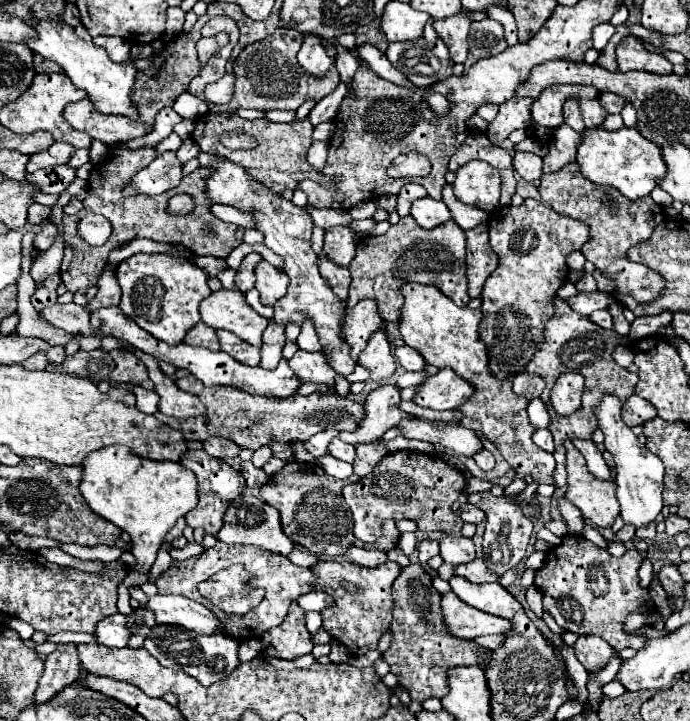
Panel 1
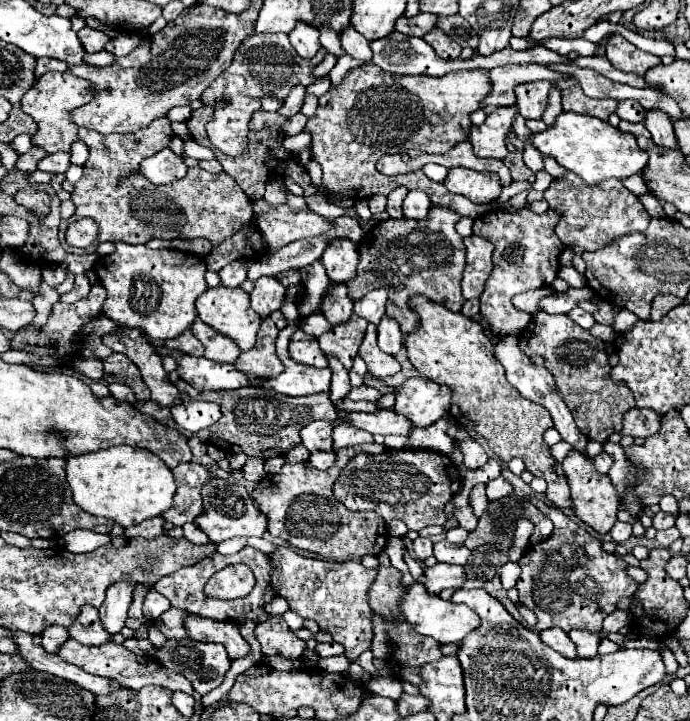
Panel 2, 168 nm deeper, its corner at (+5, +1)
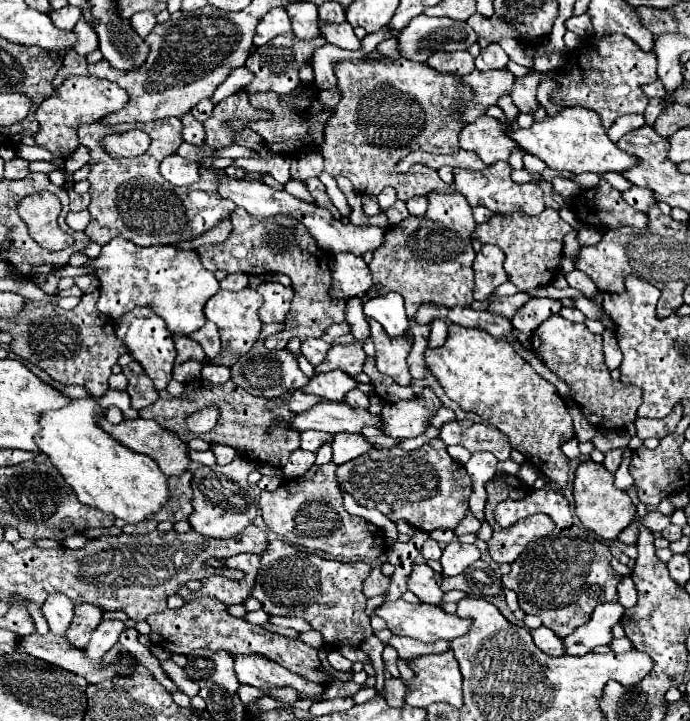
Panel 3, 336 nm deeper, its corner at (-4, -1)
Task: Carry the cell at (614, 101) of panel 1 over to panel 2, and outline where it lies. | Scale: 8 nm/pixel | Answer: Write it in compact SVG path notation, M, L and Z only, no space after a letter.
M632 99L618 101L616 113L618 113L620 119L626 119L626 121L642 121L644 115L646 115L644 107L642 107L638 101L632 101Z

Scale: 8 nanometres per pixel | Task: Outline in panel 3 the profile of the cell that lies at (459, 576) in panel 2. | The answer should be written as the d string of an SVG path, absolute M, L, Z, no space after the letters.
M425 563L413 565L407 589L415 593L423 603L437 605L443 599L443 591L439 589L439 573L433 573L433 569Z

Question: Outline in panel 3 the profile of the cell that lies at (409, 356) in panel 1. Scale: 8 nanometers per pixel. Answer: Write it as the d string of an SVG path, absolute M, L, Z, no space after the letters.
M399 293L379 295L379 297L363 303L363 311L369 319L373 317L375 321L379 321L389 337L399 337L399 335L407 333L409 319L405 315L403 297L399 297Z

